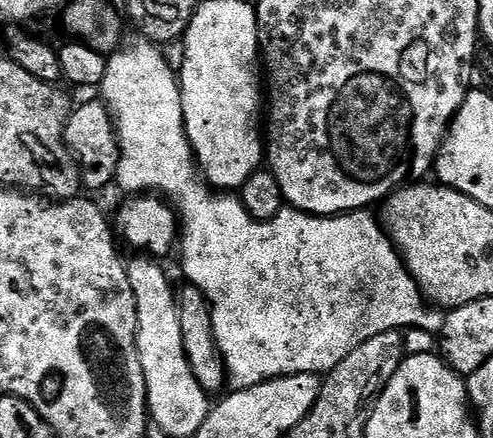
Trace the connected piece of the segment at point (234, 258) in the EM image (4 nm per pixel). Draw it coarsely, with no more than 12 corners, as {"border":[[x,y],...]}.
{"border":[[184,42],[108,58],[126,194],[175,206],[232,390],[446,314],[372,212],[217,201]]}

